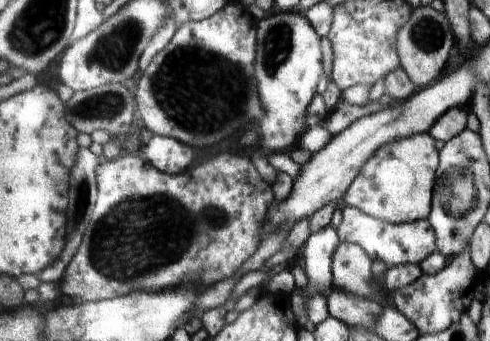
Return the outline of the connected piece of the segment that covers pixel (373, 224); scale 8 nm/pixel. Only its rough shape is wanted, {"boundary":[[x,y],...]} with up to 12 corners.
{"boundary":[[343,206],[337,228],[385,266],[421,266],[433,256],[429,220],[391,224]]}

